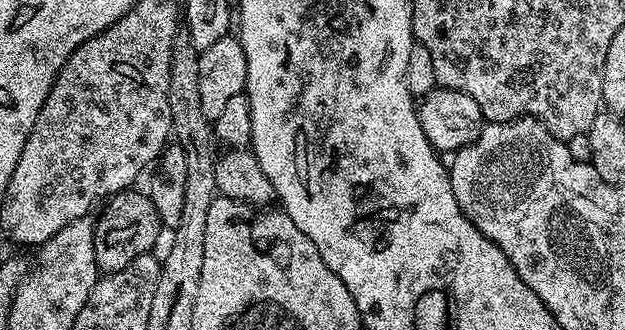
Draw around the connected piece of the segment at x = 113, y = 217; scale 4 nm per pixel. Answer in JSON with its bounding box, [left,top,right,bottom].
[93,189,163,272]

